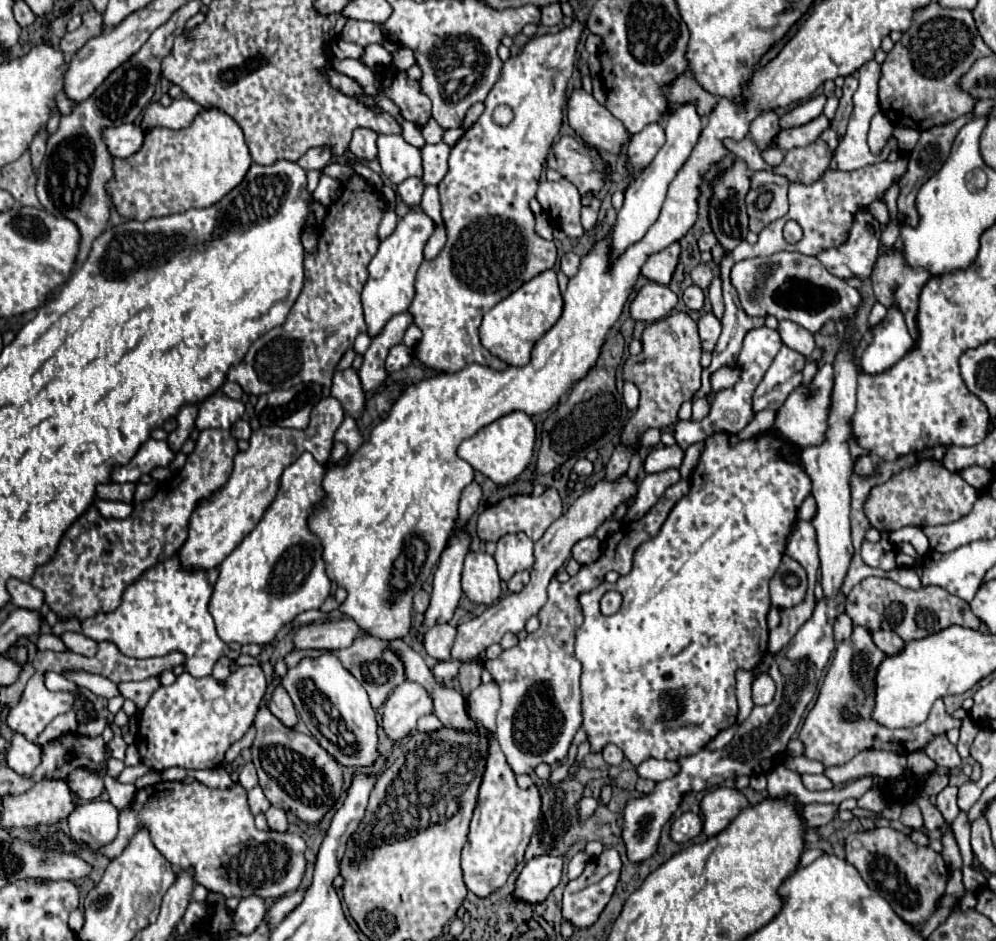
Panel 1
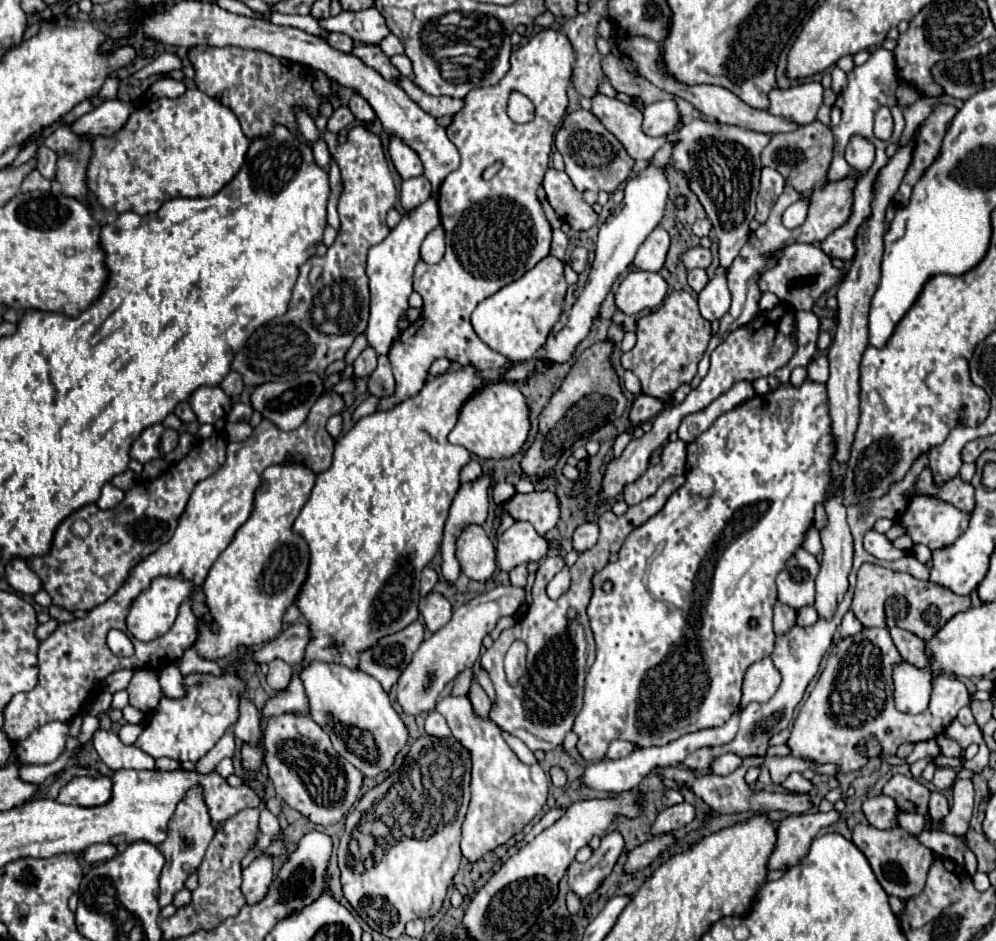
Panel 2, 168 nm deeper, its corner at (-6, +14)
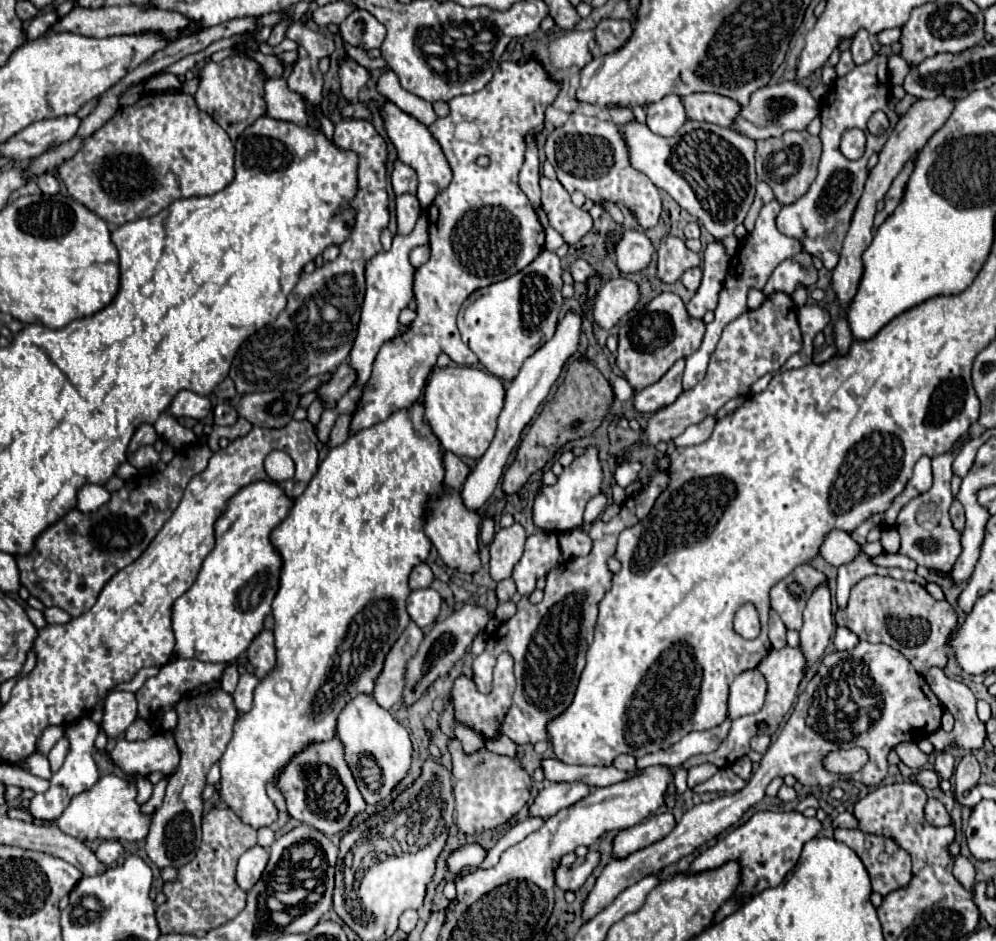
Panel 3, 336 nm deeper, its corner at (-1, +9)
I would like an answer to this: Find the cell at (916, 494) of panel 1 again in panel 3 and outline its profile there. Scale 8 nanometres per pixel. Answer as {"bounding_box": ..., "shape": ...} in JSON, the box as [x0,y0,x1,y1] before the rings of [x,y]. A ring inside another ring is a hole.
{"bounding_box":[950,500,964,532],"shape":[[[954,500],[954,502],[952,502],[952,508],[950,508],[950,518],[952,518],[954,528],[962,532],[962,530],[964,530],[964,506],[962,506],[958,500]]]}

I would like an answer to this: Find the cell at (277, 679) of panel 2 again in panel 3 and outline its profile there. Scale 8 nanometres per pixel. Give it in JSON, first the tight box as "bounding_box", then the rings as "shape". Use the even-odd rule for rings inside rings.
{"bounding_box":[246,630,276,680],"shape":[[[264,630],[256,636],[252,646],[246,652],[250,664],[254,666],[254,674],[258,680],[264,680],[276,666],[276,648],[274,648],[274,636],[272,632]]]}

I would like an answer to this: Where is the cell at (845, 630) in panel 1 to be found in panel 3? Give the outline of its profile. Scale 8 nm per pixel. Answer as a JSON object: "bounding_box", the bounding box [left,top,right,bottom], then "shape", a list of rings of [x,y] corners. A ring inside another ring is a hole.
{"bounding_box":[834,626,858,650],"shape":[[[838,626],[836,636],[834,636],[834,646],[836,646],[836,650],[850,650],[850,648],[854,648],[856,644],[858,644],[858,636],[856,636],[852,630],[848,630],[846,626]]]}

